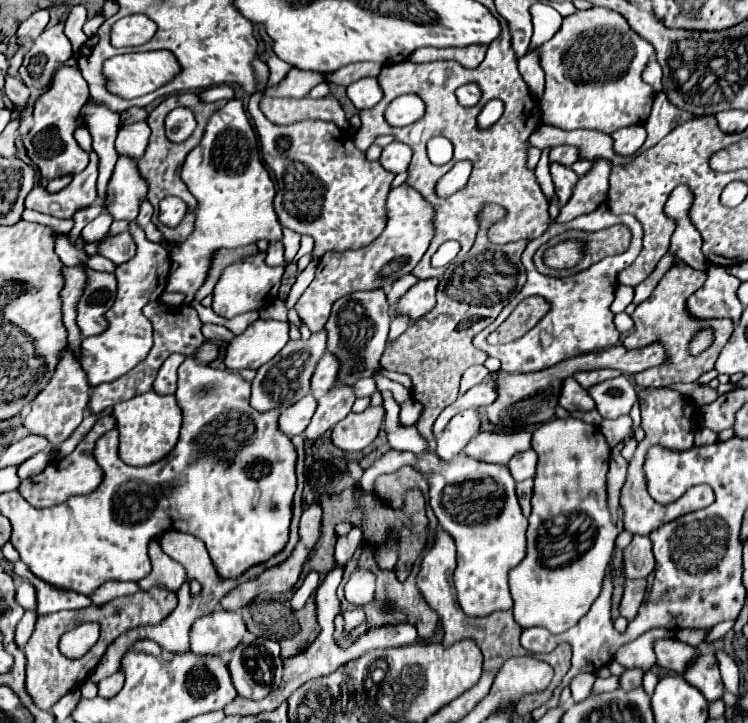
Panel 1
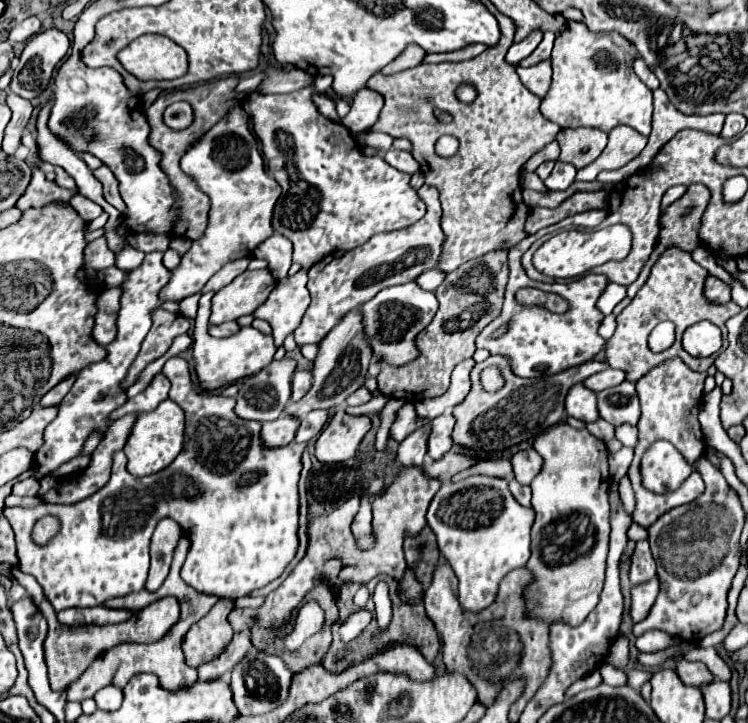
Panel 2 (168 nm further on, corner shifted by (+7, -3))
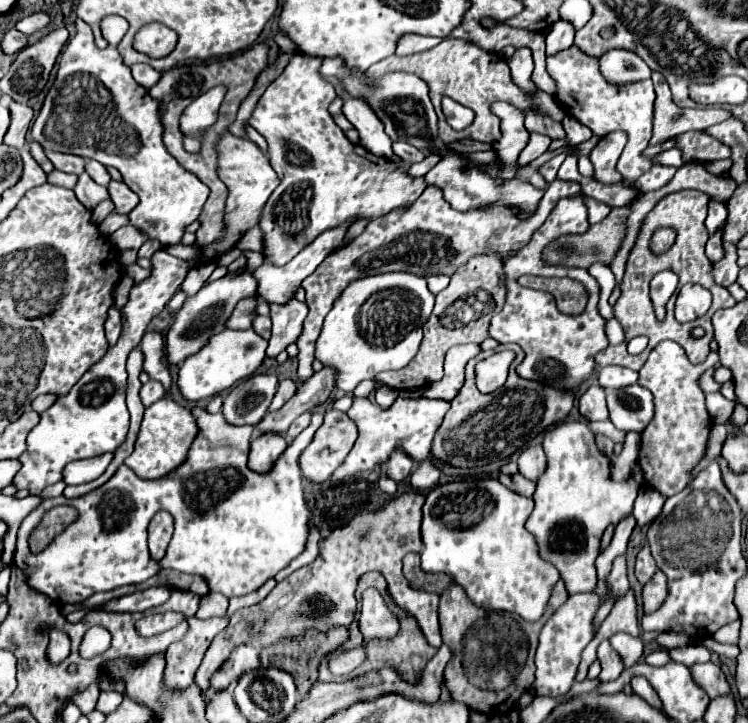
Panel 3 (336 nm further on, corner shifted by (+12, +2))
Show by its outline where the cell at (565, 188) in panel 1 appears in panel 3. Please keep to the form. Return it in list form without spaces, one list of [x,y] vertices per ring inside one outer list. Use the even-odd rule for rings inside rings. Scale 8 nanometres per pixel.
[[[556,155],[554,159],[550,159],[550,161],[546,161],[544,165],[540,165],[540,167],[538,167],[538,173],[540,173],[548,183],[552,183],[552,181],[556,179],[556,173],[558,173],[562,161],[564,161],[564,155]]]

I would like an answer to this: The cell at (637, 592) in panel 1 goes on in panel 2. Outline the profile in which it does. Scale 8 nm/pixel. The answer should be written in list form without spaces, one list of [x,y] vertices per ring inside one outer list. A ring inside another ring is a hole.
[[[657,578],[631,588],[631,610],[629,610],[629,616],[631,616],[633,622],[641,622],[645,618],[645,614],[649,612],[649,606],[653,606],[653,602],[657,598],[657,590],[659,590]]]

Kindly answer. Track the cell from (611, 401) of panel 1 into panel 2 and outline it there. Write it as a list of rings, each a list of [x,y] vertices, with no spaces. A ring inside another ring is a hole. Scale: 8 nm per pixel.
[[[621,382],[619,386],[601,390],[597,394],[599,416],[613,426],[619,424],[637,424],[639,420],[639,398],[635,392],[635,384]]]

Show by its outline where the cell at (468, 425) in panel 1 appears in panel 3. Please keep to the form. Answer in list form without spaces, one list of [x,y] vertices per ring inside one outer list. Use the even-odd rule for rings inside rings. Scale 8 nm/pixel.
[[[356,397],[350,411],[348,411],[348,417],[356,423],[360,435],[358,435],[356,445],[348,453],[344,465],[340,465],[340,469],[336,469],[336,473],[332,475],[332,483],[338,483],[346,477],[352,477],[354,473],[380,467],[382,463],[386,463],[390,459],[394,449],[404,451],[414,463],[428,459],[432,439],[434,439],[438,427],[442,425],[442,419],[448,409],[450,409],[450,403],[444,399],[428,399],[428,397],[402,399],[402,397],[398,397],[396,403],[384,411],[378,405],[370,403],[368,399]]]

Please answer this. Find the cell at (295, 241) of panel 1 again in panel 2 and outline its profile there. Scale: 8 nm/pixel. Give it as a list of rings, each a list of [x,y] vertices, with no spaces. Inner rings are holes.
[[[274,233],[261,246],[253,251],[254,258],[263,258],[268,262],[268,269],[275,280],[279,281],[288,275],[292,265],[293,245],[281,234]]]

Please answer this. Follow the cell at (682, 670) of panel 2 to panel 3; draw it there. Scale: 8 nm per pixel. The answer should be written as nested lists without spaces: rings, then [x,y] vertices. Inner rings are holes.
[[[708,661],[702,665],[694,665],[690,669],[692,669],[692,677],[696,677],[696,683],[710,695],[710,699],[730,693],[730,685],[718,665]]]

